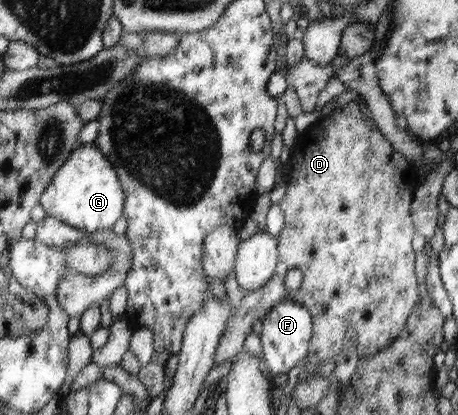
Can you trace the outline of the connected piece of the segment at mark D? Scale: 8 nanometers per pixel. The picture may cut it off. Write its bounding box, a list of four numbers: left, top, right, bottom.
[217,101,419,366]

